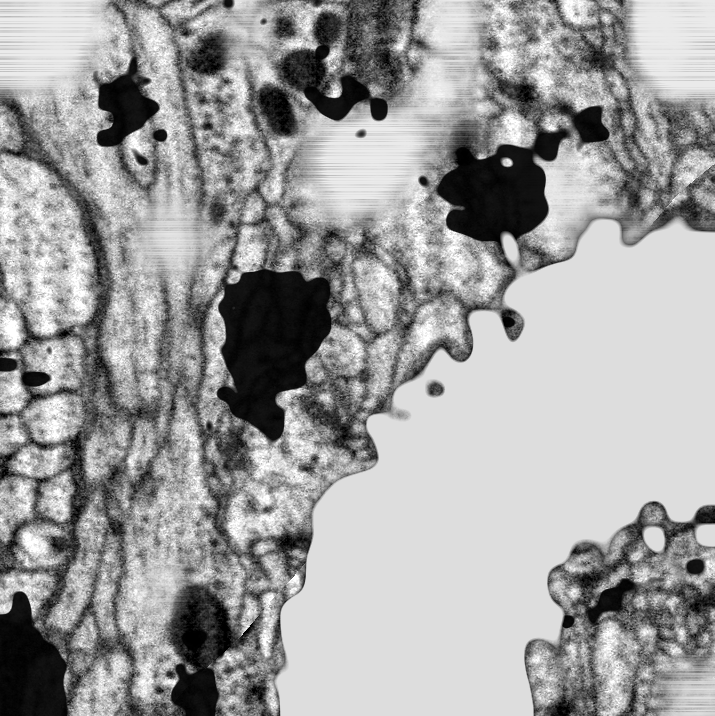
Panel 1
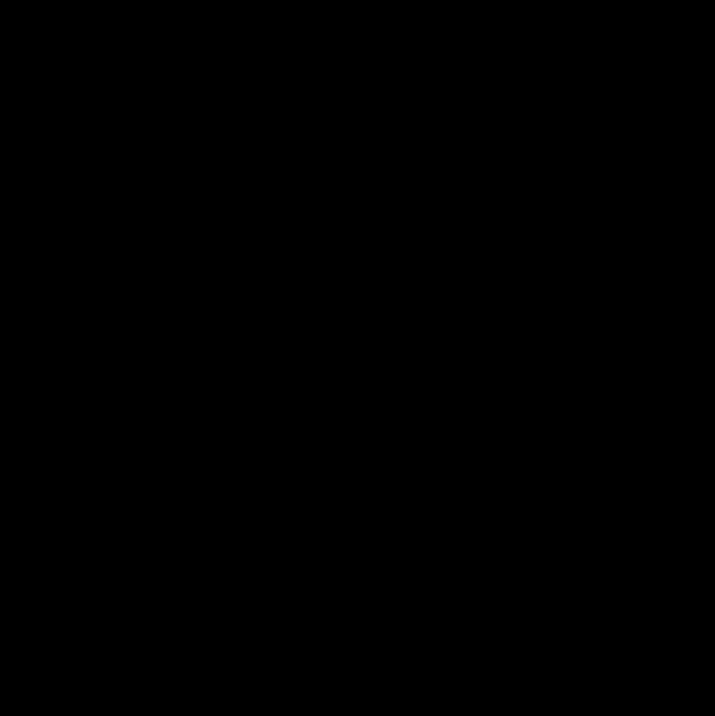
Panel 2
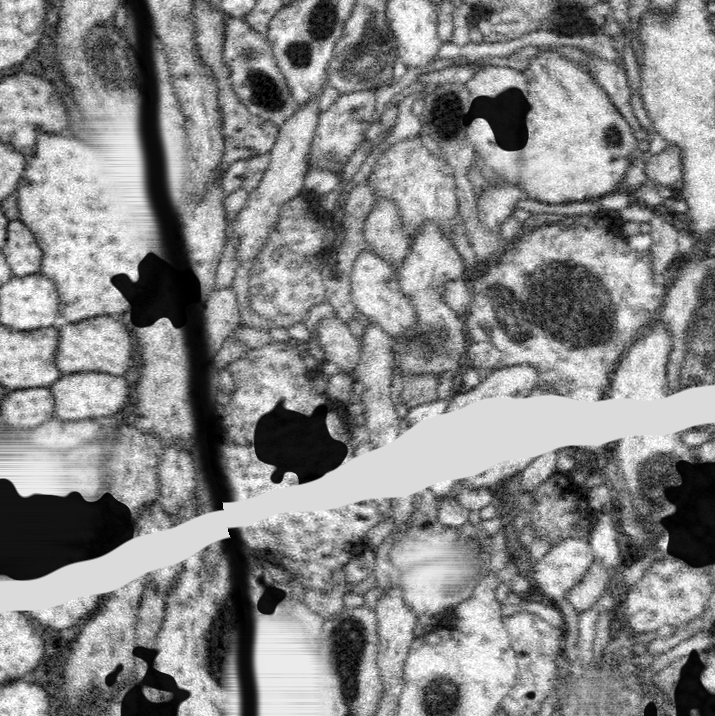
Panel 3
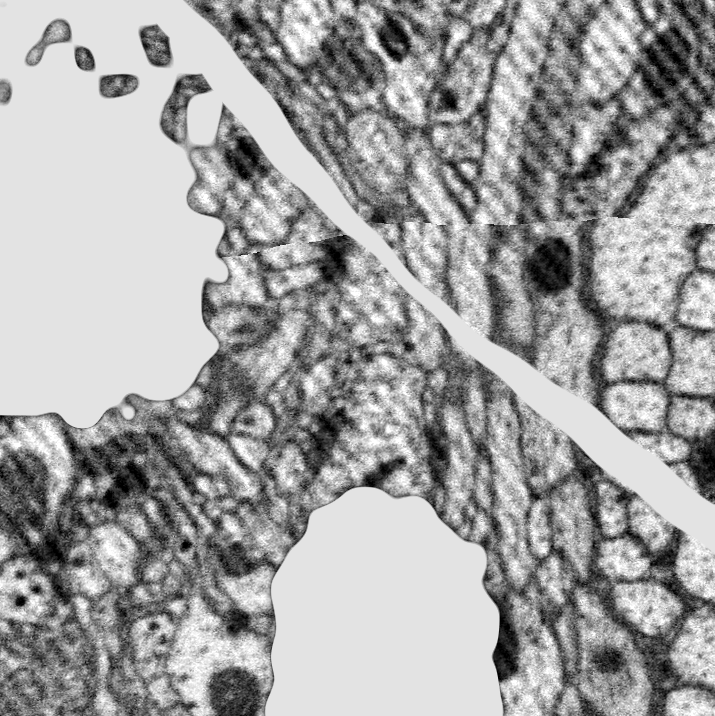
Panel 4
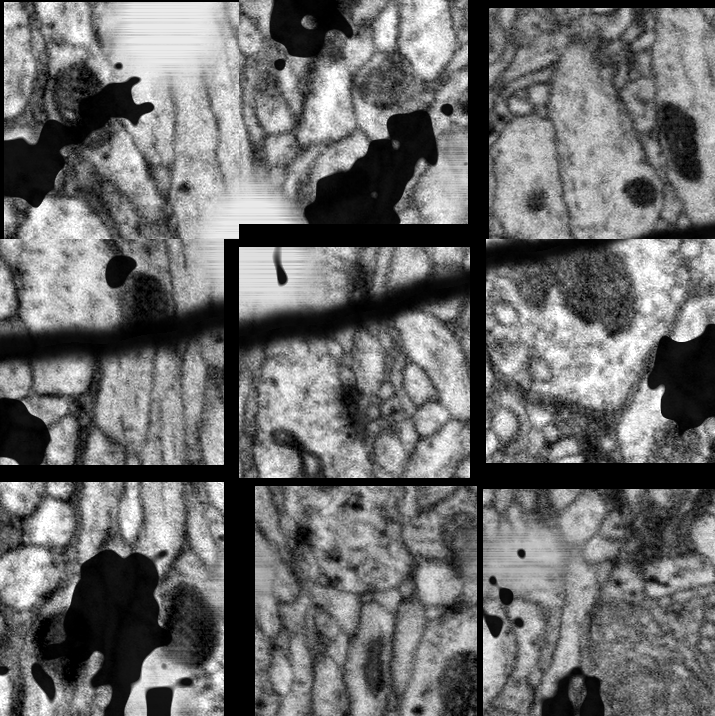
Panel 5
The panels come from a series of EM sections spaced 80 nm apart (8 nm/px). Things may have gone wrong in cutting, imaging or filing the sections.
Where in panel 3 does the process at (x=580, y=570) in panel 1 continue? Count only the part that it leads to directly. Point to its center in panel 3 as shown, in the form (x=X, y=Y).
(x=582, y=596)

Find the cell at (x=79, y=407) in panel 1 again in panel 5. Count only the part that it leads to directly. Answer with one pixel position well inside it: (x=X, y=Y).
(x=67, y=369)

